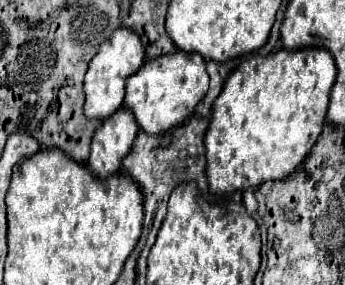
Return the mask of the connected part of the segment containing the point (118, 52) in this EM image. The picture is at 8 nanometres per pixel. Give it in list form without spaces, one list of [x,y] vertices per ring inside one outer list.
[[[117,27],[111,33],[111,37],[99,47],[85,75],[85,97],[87,97],[85,115],[89,119],[105,119],[123,105],[125,79],[143,65],[143,59],[145,59],[145,49],[141,45],[139,35],[127,27]]]

